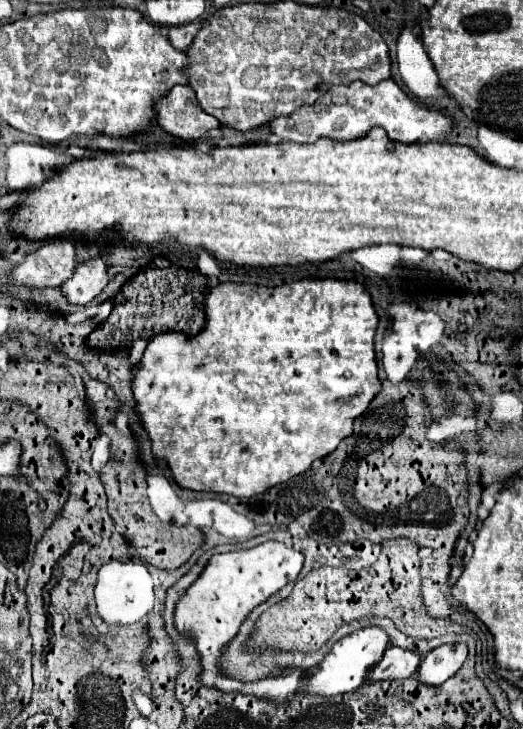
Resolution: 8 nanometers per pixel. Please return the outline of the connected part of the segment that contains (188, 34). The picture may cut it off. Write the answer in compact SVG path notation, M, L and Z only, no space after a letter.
M192 22L192 24L182 24L182 26L172 28L172 32L168 34L170 44L172 46L178 46L180 50L186 50L188 44L190 44L190 40L194 38L196 30L200 30L200 26L202 26L200 22Z

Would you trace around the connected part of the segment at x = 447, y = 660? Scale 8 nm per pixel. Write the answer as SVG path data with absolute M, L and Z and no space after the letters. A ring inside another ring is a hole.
M464 642L438 646L436 650L428 652L422 658L416 678L424 686L440 686L460 670L466 656L468 656L468 648Z

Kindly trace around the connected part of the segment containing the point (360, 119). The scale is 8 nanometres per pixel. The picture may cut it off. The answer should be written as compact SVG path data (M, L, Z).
M388 78L382 80L378 86L370 86L364 82L352 82L352 84L338 84L332 86L324 102L314 102L310 106L300 106L290 116L278 116L268 122L268 128L272 134L276 134L282 140L292 142L314 142L316 138L332 138L332 140L354 140L364 136L370 128L382 126L388 132L390 140L402 142L402 144L414 144L424 134L428 140L442 140L444 134L452 128L452 118L430 110L428 106L412 100L406 96L400 86Z

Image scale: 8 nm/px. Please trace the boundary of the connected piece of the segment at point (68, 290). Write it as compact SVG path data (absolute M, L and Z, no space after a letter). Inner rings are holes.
M96 258L90 262L78 264L74 270L74 276L60 286L68 304L76 304L76 306L88 304L100 294L102 288L110 280L106 276L106 266L108 264L104 258Z

